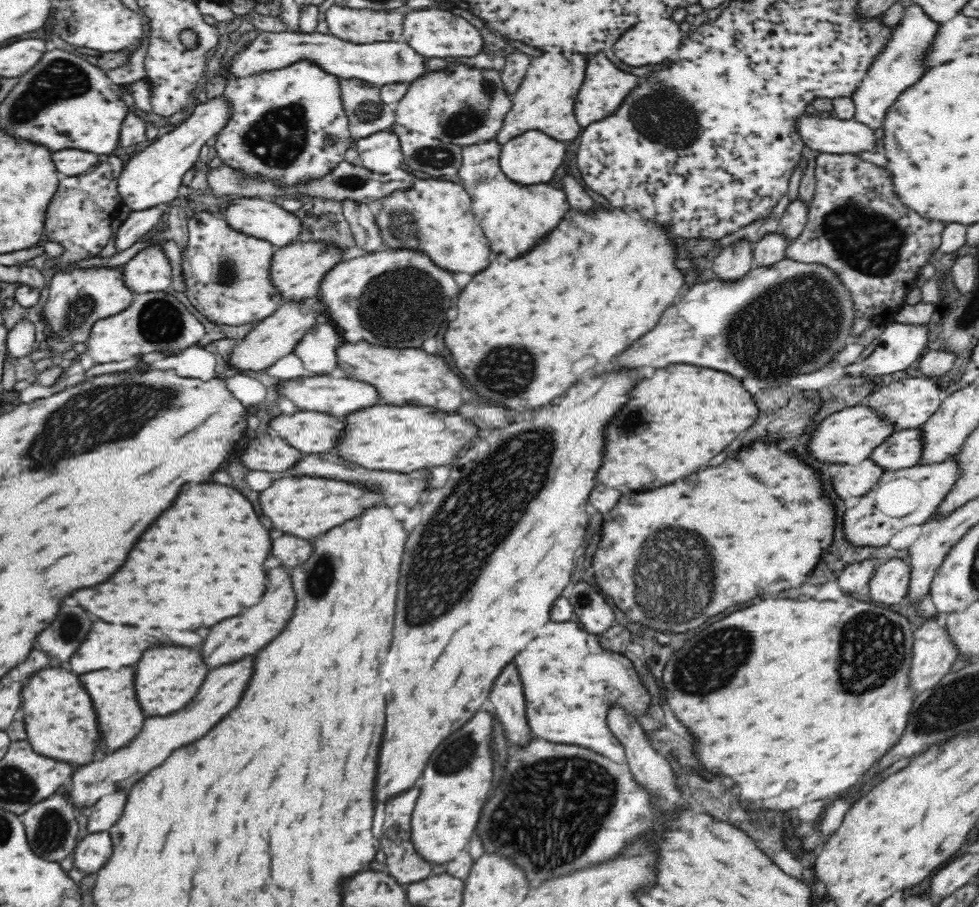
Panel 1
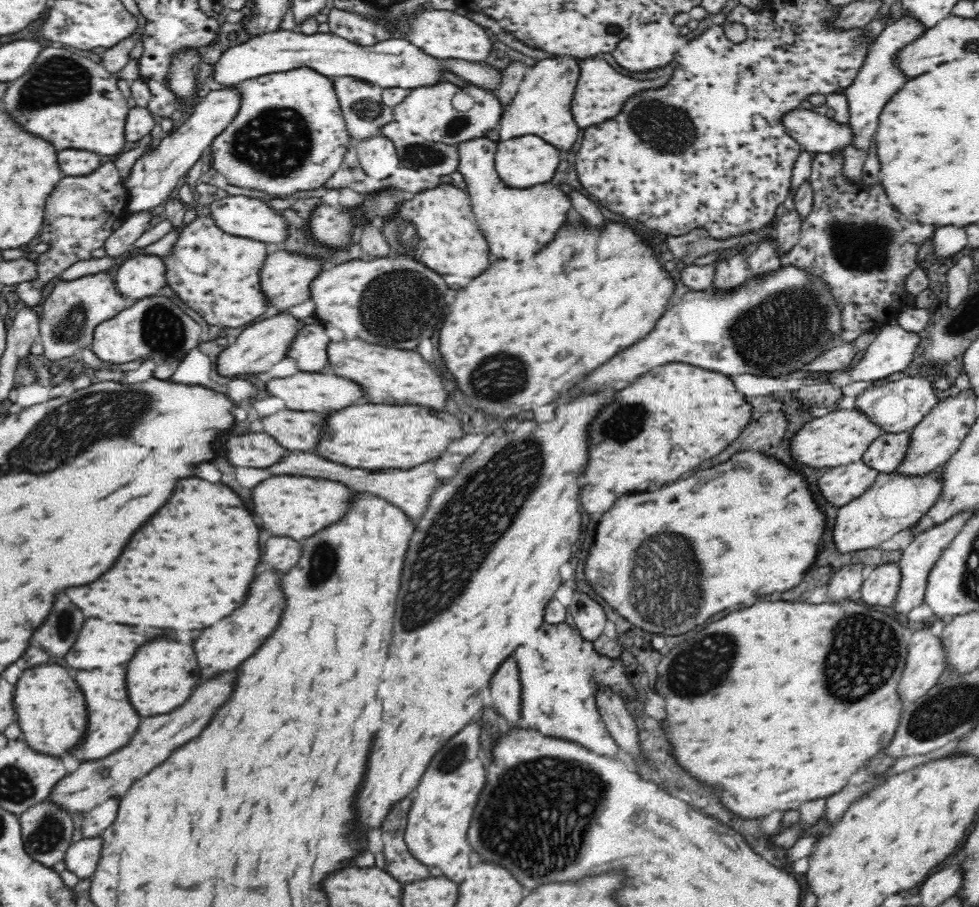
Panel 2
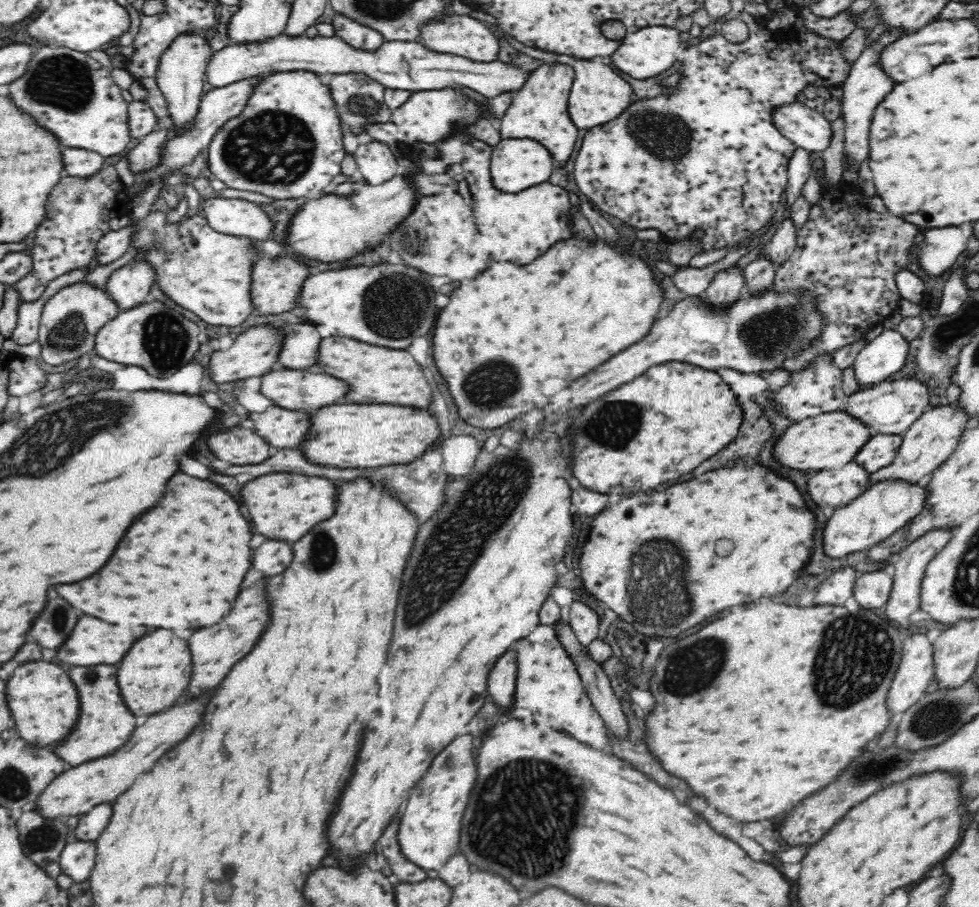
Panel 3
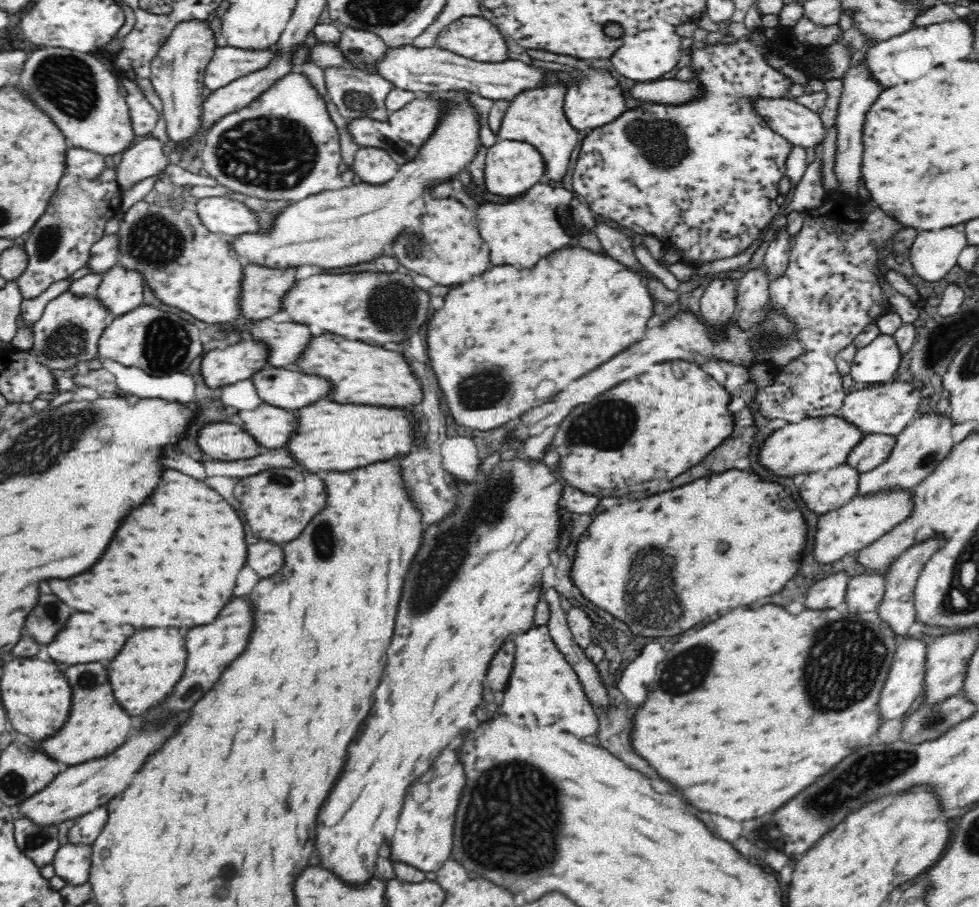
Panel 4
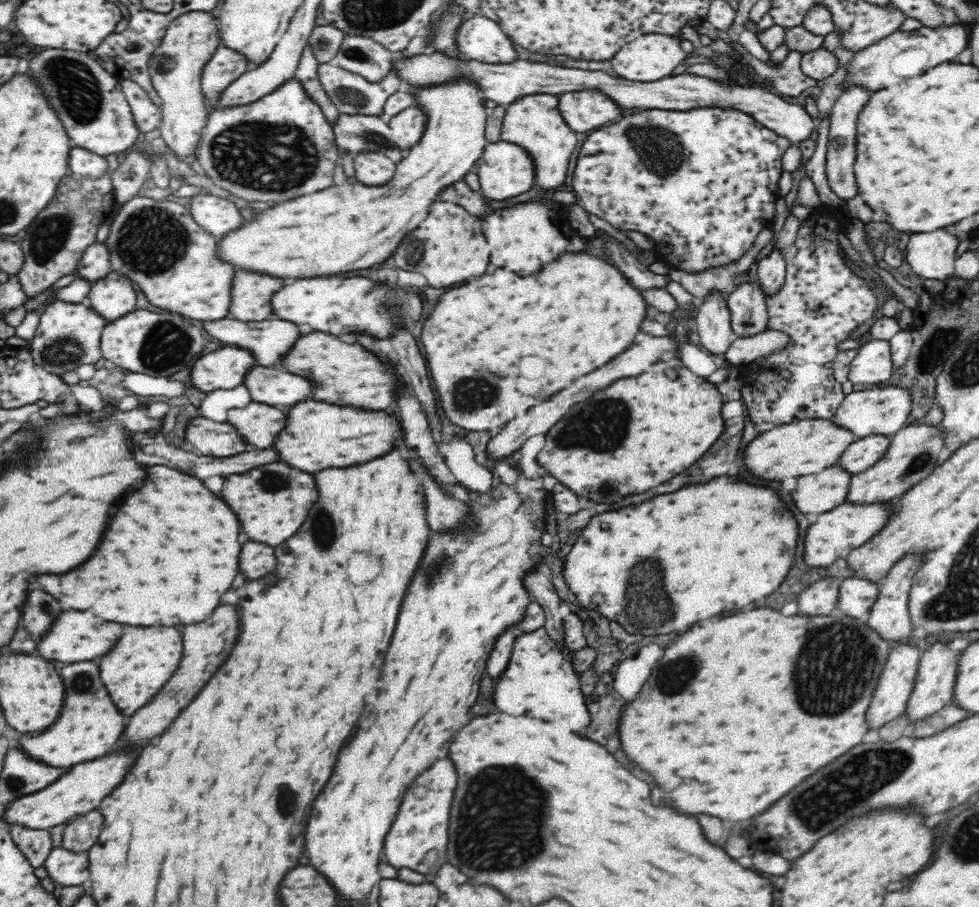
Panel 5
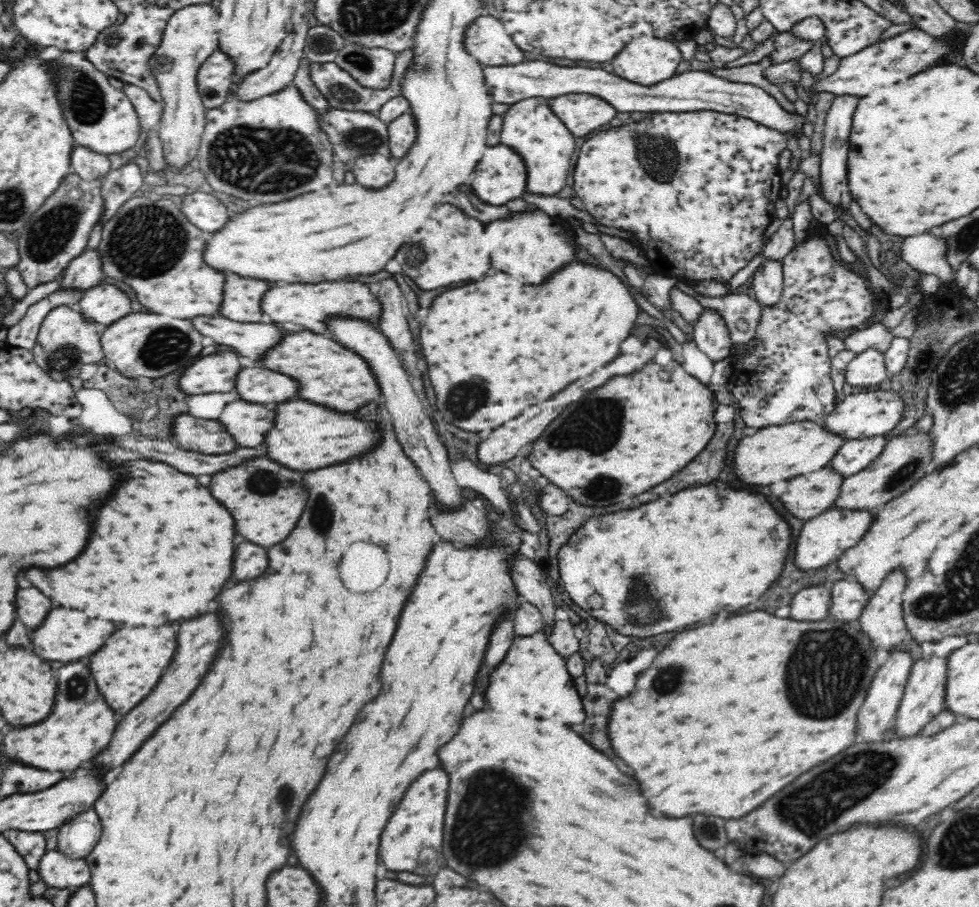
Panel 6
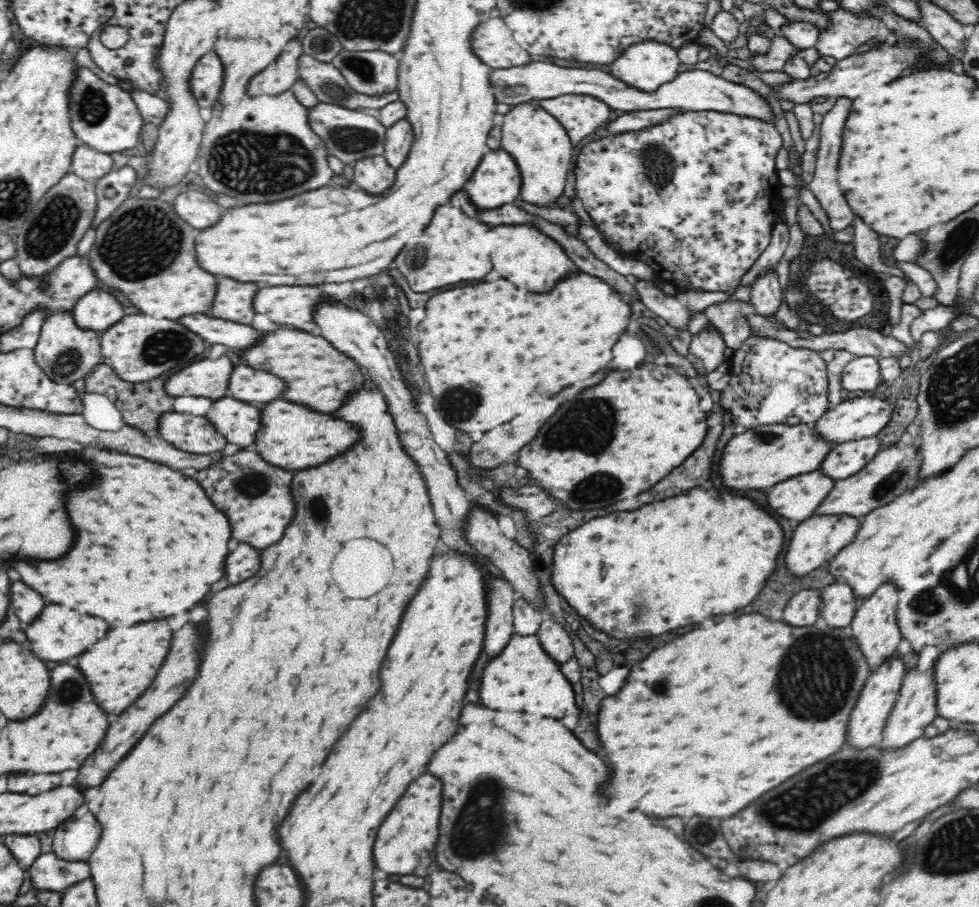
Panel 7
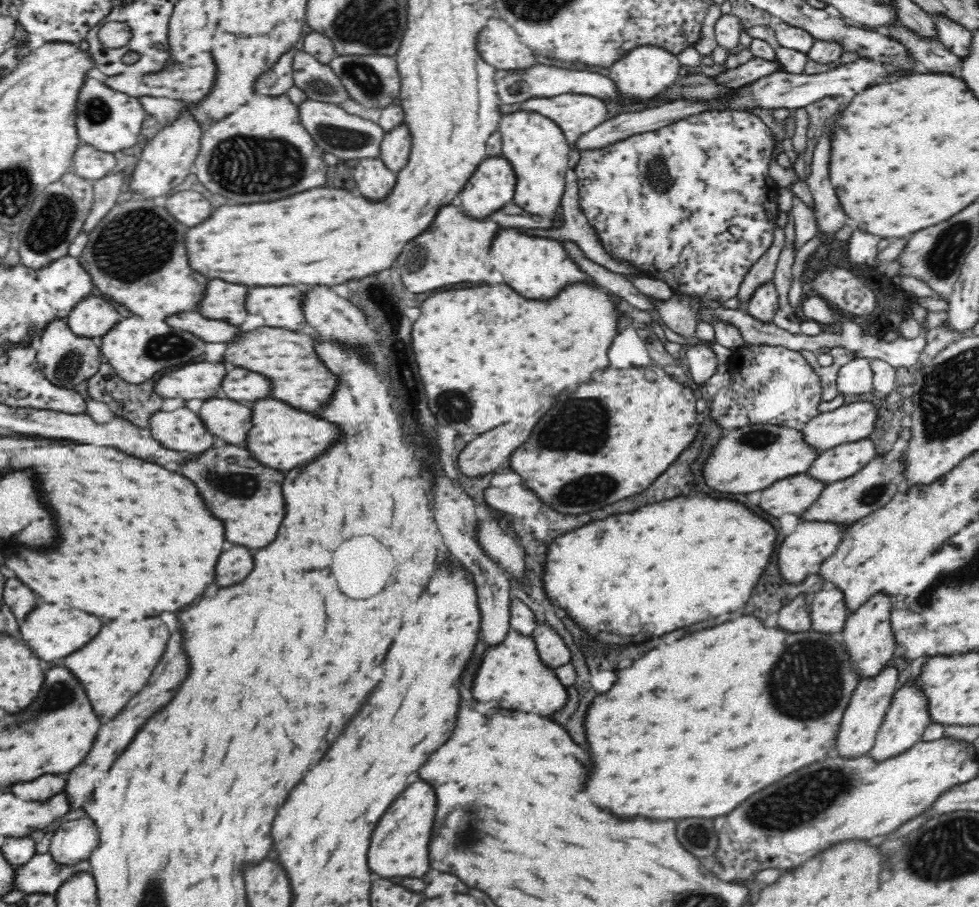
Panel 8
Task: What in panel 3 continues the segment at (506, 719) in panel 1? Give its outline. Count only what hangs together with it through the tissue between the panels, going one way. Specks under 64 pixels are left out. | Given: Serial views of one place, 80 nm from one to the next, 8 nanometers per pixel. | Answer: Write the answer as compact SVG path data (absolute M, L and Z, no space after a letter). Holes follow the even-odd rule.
M508 650L500 656L488 676L488 692L500 706L510 706L516 686L516 652Z

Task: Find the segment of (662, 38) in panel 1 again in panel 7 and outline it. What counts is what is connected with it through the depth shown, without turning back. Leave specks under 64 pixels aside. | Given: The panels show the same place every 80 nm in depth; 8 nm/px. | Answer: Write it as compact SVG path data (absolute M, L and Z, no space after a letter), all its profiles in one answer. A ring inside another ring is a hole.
M644 41L629 46L620 58L610 64L610 74L622 81L628 87L634 87L642 92L651 93L663 84L670 82L678 75L679 59L677 49L656 41Z

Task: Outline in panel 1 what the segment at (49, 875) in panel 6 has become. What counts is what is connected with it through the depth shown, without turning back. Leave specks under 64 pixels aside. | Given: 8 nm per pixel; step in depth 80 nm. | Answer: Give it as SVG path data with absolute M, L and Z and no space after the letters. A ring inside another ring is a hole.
M108 831L88 834L80 840L72 854L72 868L84 872L86 875L100 870L106 860L110 859L112 841Z

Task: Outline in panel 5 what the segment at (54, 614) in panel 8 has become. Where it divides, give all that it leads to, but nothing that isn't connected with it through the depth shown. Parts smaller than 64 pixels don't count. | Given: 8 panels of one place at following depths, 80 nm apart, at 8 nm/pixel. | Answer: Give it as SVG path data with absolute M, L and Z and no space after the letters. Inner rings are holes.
M66 610L66 612L58 614L52 628L42 636L42 640L38 642L38 652L48 660L58 660L58 662L68 662L68 664L82 662L82 660L94 660L94 658L110 652L110 648L114 648L118 636L122 636L122 626L110 624L110 622L100 622L96 616L90 616L88 612Z

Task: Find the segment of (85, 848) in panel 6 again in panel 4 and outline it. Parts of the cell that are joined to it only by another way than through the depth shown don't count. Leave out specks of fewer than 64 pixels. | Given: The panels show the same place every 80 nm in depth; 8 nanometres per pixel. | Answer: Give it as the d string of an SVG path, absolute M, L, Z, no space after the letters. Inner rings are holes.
M105 806L75 818L72 826L68 828L66 842L74 845L91 845L102 832L107 818Z

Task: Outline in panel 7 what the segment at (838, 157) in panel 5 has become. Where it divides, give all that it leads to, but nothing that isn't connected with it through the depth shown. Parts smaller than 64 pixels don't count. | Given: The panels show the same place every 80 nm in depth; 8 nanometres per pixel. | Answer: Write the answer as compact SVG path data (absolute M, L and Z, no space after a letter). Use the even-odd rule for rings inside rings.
M845 97L834 100L832 110L824 115L821 122L821 133L819 136L818 152L816 152L814 176L808 184L808 188L812 194L818 199L822 209L826 213L829 226L832 230L844 230L846 226L850 226L854 214L850 210L850 206L846 204L842 192L838 190L836 184L836 166L838 166L838 156L840 156L840 144L842 144L842 130L844 130L844 120L850 112L852 101L847 100Z

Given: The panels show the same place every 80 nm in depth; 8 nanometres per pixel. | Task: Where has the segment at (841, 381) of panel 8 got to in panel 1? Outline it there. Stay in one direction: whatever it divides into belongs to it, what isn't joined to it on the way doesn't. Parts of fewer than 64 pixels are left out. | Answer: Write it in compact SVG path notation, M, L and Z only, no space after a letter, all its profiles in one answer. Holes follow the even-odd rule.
M890 323L883 326L883 330L878 336L876 343L878 345L874 348L870 355L868 355L864 360L859 360L854 364L850 364L844 367L844 371L848 375L862 375L865 371L871 371L875 378L893 374L902 370L907 370L907 368L916 362L921 355L924 354L927 348L926 343L928 342L928 328L926 325L906 325L900 323Z

